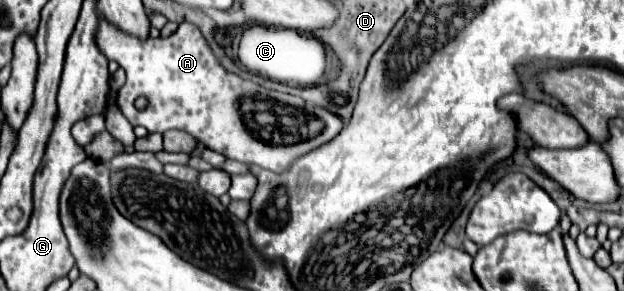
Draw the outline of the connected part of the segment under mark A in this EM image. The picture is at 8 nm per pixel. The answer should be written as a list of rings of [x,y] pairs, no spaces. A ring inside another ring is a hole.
[[[101,18],[97,30],[97,44],[101,46],[101,52],[109,60],[115,60],[127,72],[127,80],[117,92],[117,108],[133,126],[145,126],[149,132],[159,132],[159,134],[167,130],[183,130],[191,134],[197,142],[201,142],[205,148],[211,148],[223,154],[225,158],[239,160],[245,164],[255,164],[271,172],[285,172],[293,160],[333,140],[335,134],[343,128],[339,116],[323,108],[307,110],[301,106],[291,106],[289,100],[281,102],[279,96],[255,96],[255,92],[259,92],[259,88],[255,88],[255,82],[243,80],[241,76],[225,70],[223,64],[215,58],[213,50],[209,48],[203,32],[193,24],[187,22],[179,24],[179,28],[167,38],[159,36],[141,42],[135,40],[133,36],[117,32],[115,26],[107,24]],[[139,96],[149,98],[149,108],[145,110],[135,108],[133,102]]]

